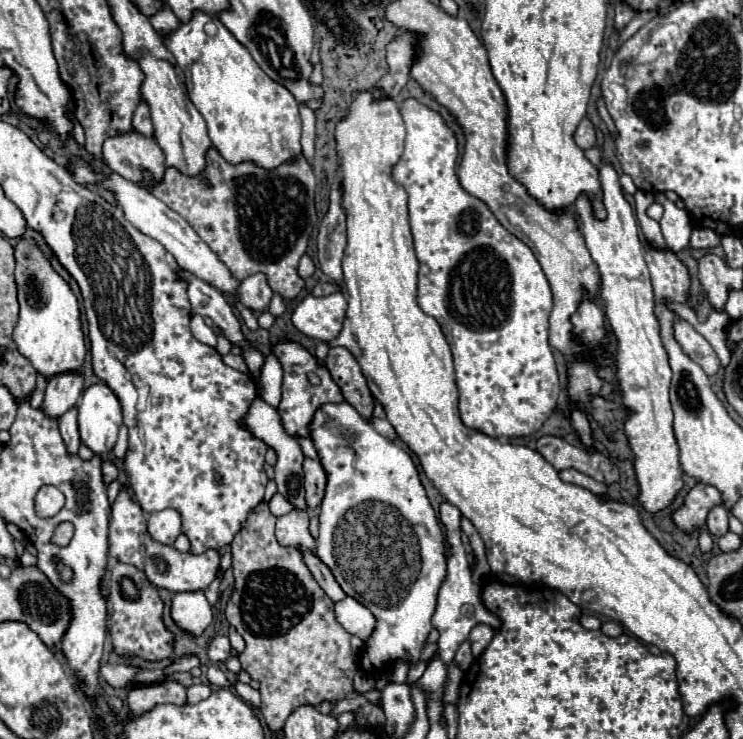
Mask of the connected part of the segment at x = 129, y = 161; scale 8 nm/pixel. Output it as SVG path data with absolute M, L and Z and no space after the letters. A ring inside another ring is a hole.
M135 131L119 133L109 137L103 143L103 161L111 171L125 175L125 179L133 179L141 183L141 167L149 167L153 175L161 175L161 167L165 167L165 155L161 147L151 137L137 135Z

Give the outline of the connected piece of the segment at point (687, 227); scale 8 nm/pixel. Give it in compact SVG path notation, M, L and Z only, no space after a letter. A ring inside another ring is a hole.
M655 193L655 203L663 205L663 209L665 209L659 223L661 223L661 231L663 231L663 237L667 241L667 247L675 253L689 247L689 237L691 237L691 231L693 231L689 211L671 203L665 197L665 193Z

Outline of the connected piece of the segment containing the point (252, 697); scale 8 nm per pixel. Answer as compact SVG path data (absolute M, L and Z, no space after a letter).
M237 683L237 695L243 697L247 703L253 703L253 707L259 707L261 705L261 699L259 699L259 693L251 687L251 685L245 685L245 683Z

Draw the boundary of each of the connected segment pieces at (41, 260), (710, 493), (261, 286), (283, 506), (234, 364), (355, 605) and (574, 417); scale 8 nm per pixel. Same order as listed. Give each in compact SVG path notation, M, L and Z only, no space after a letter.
M19 237L13 249L19 299L19 321L13 329L13 341L19 353L25 355L47 379L61 371L79 371L87 349L81 329L81 309L73 289L61 275L53 271L49 259L43 255L35 239Z
M697 483L687 495L685 501L679 509L673 511L673 523L677 529L681 529L683 533L693 533L697 527L703 527L707 521L707 513L717 507L723 505L723 495L719 489L705 485L705 483Z
M257 273L257 275L251 275L251 277L241 281L241 285L237 287L235 297L251 311L265 311L271 297L273 297L273 291L267 285L265 275Z
M277 493L269 501L269 509L275 517L281 517L281 515L287 515L289 511L293 511L293 507L289 507L289 501L283 495L277 495Z
M227 354L222 357L223 362L238 371L241 371L243 373L249 373L249 370L241 356L233 355L233 354Z
M345 597L343 601L335 603L335 619L347 633L357 635L363 641L369 639L375 629L373 613L353 597Z
M573 411L571 413L571 423L577 429L577 433L581 435L581 441L587 445L587 449L591 451L591 427L587 421L587 415L583 411Z

